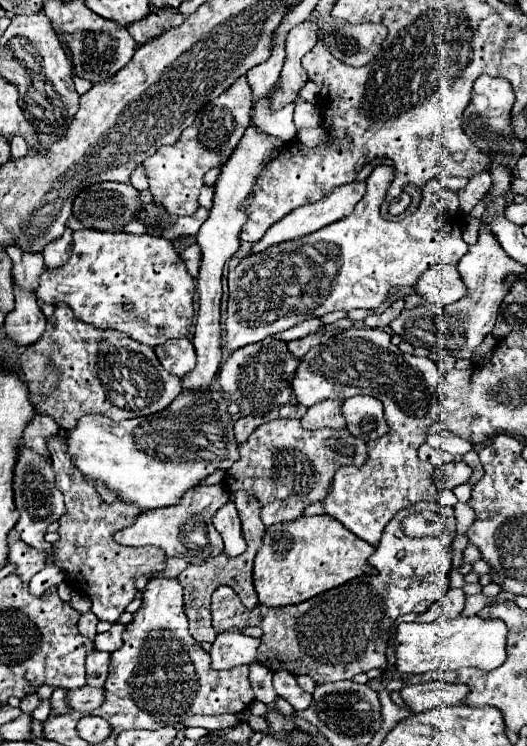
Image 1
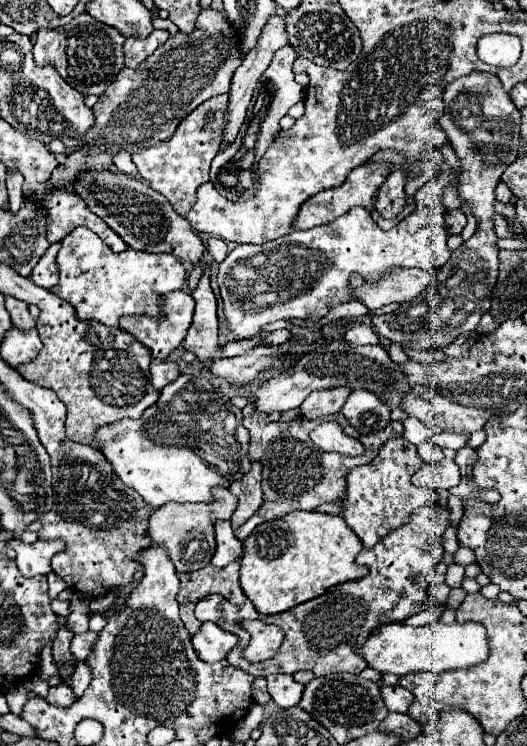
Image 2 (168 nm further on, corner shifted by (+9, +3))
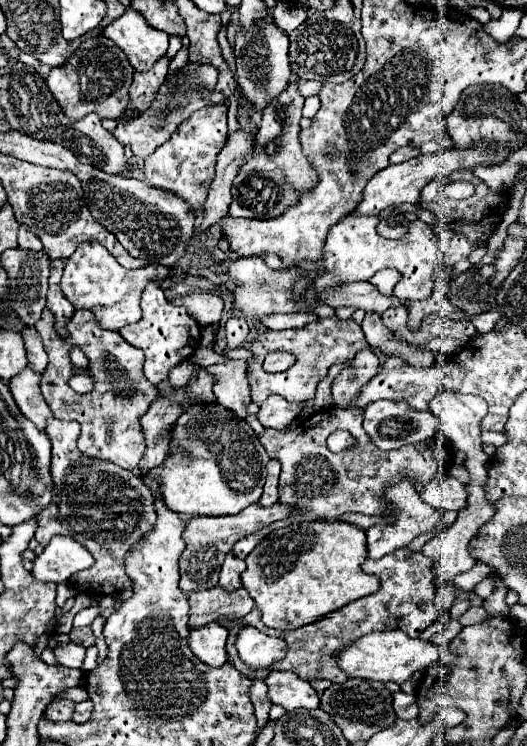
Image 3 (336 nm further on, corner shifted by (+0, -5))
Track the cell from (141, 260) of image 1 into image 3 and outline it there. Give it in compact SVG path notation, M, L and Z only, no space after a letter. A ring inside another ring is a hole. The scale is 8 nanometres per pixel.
M88 240L78 244L76 252L66 260L60 288L76 310L86 308L98 318L98 324L104 326L106 330L120 330L122 326L138 322L142 318L140 296L146 284L168 278L170 278L170 268L166 266L146 266L138 270L128 270L120 266L116 258L100 242Z

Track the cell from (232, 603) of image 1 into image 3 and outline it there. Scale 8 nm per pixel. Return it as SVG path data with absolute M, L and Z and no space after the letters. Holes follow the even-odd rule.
M402 548L402 550L392 552L380 560L368 558L362 564L362 568L364 568L364 572L368 572L380 580L378 592L364 596L360 600L354 600L354 602L346 604L344 608L330 612L328 616L320 618L318 622L312 622L312 624L302 626L298 630L278 632L274 628L264 626L264 622L260 620L262 614L258 608L254 608L248 616L244 616L240 620L218 620L218 624L228 628L228 632L230 632L230 636L228 636L228 658L230 658L230 662L248 678L262 678L264 680L268 676L268 672L272 672L272 670L290 670L308 682L314 678L326 678L330 682L346 682L348 676L336 664L336 652L340 648L344 648L344 646L352 644L354 640L362 638L364 634L370 634L376 630L402 630L410 638L420 638L420 634L438 616L438 608L434 604L436 588L434 588L434 564L432 564L432 560L426 558L422 552L410 552L408 548ZM246 624L258 628L264 634L282 638L288 644L288 652L286 652L284 660L272 664L270 668L260 668L260 670L248 668L236 652L236 632Z

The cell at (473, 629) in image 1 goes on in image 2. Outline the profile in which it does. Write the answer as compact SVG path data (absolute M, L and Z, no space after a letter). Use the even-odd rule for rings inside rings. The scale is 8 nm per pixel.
M439 620L425 626L407 626L403 622L383 624L377 630L377 636L369 636L361 648L363 658L369 668L379 670L381 674L411 674L411 672L445 672L453 668L469 668L485 662L489 656L489 638L483 624L477 622L453 622L443 624Z

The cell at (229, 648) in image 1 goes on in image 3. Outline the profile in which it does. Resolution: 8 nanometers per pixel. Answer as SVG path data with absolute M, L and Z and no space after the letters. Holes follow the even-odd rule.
M212 622L202 628L190 628L188 646L198 660L202 660L208 666L218 668L228 660L226 638L228 638L228 630L216 622Z

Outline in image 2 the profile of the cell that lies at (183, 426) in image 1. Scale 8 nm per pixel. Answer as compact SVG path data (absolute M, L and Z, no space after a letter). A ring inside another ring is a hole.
M181 374L175 382L165 386L165 392L161 390L159 400L149 406L141 418L125 418L121 422L97 428L95 442L99 444L97 450L105 454L125 486L139 492L151 508L159 508L167 502L211 502L213 486L227 488L233 480L239 480L251 468L247 458L249 434L241 420L241 410L235 408L227 396L219 394L207 378Z

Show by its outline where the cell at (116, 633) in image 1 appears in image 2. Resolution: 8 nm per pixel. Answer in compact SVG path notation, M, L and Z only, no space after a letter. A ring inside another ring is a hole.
M83 632L83 634L75 634L71 640L71 654L75 656L75 660L85 660L89 658L89 654L93 652L93 642L97 642L99 634L97 632Z

